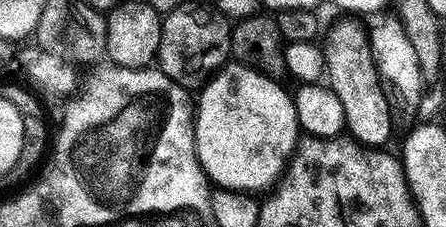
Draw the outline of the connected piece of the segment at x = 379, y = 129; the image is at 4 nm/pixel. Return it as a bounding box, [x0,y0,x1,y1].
[324,19,392,147]

